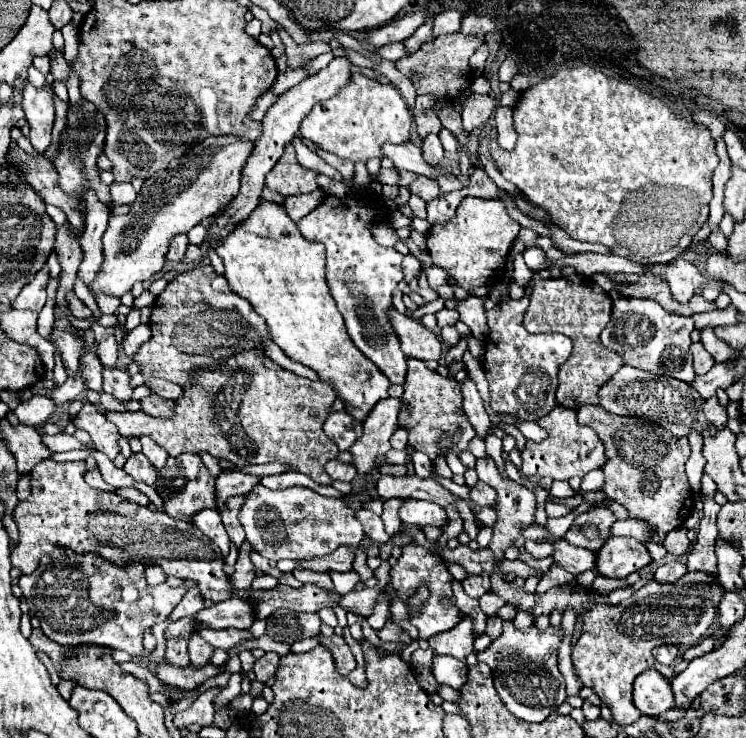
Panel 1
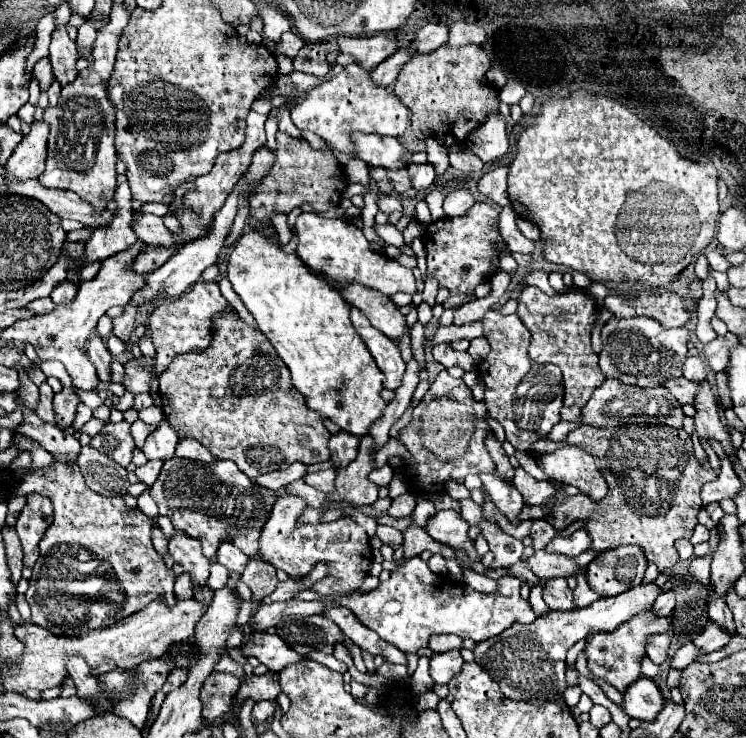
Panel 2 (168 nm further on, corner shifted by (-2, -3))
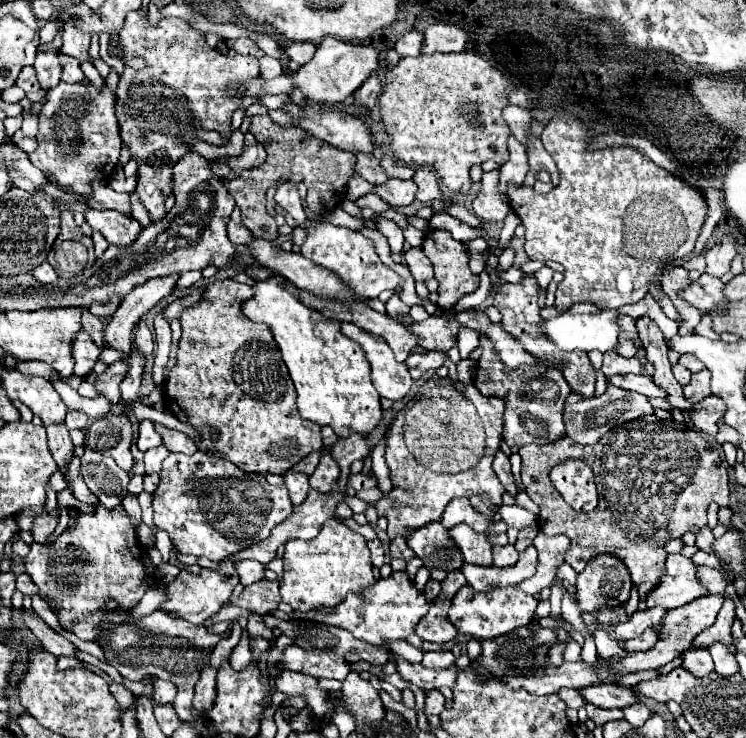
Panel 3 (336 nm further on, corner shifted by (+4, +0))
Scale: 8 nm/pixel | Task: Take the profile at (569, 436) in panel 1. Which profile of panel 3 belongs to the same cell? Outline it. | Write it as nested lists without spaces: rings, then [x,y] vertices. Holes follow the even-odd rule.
[[[567,460],[551,470],[551,480],[565,502],[579,512],[597,508],[597,488],[591,468],[581,460]]]

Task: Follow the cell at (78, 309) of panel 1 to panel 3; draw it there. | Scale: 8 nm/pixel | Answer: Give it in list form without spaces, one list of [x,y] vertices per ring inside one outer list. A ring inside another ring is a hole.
[[[43,262],[41,266],[37,266],[37,268],[33,270],[33,276],[35,276],[39,282],[43,282],[43,284],[51,284],[51,282],[57,280],[57,274],[55,274],[55,270],[51,268],[49,262]]]

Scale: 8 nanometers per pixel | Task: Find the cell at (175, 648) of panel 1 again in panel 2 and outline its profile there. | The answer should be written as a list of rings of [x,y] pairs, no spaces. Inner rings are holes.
[[[173,669],[173,671],[169,673],[165,685],[161,687],[163,693],[167,695],[167,693],[171,693],[173,689],[177,689],[177,685],[181,685],[181,681],[185,681],[185,677],[187,677],[187,669]]]

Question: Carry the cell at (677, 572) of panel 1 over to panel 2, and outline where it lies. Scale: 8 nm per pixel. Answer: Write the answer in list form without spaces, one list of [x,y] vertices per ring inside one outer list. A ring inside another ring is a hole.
[[[663,591],[659,597],[657,597],[657,601],[655,601],[655,613],[659,613],[661,617],[665,617],[665,615],[669,615],[673,609],[675,609],[675,597],[677,597],[677,591]]]

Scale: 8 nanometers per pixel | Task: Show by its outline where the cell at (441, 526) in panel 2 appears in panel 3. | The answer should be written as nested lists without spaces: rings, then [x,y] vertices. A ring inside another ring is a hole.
[[[459,524],[451,528],[451,538],[455,538],[459,550],[465,556],[465,562],[477,564],[477,566],[491,566],[493,564],[493,554],[491,554],[491,544],[485,534],[473,532],[467,524]]]

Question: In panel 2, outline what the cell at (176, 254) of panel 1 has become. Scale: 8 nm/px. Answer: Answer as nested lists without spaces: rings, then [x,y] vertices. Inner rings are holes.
[[[143,215],[139,219],[133,219],[131,225],[135,229],[135,235],[141,237],[151,247],[159,247],[159,249],[175,249],[177,247],[175,235],[165,227],[161,217]]]

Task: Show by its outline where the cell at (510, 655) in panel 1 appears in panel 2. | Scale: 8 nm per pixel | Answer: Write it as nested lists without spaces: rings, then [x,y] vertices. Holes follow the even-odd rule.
[[[655,583],[637,585],[619,593],[617,597],[605,597],[591,603],[585,609],[577,611],[551,611],[543,617],[537,617],[533,623],[513,623],[501,637],[493,637],[493,641],[477,643],[475,647],[475,663],[479,663],[501,687],[501,693],[511,701],[523,701],[535,707],[543,707],[545,701],[559,701],[565,683],[565,653],[589,633],[597,631],[613,631],[617,625],[625,623],[633,613],[645,611],[655,603],[655,597],[661,589]]]

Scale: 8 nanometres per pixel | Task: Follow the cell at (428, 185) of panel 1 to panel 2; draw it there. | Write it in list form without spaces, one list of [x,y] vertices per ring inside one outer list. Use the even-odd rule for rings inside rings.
[[[397,169],[397,171],[389,171],[389,179],[393,181],[393,187],[399,195],[405,195],[409,193],[411,189],[411,179],[409,179],[409,173],[407,169]]]

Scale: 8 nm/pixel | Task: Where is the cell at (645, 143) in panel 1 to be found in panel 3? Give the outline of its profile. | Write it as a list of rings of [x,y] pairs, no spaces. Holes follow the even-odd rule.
[[[553,118],[543,130],[543,146],[553,156],[561,182],[549,194],[537,194],[527,186],[509,186],[511,208],[525,226],[525,252],[531,260],[555,260],[565,266],[565,278],[557,288],[555,308],[567,312],[571,306],[587,302],[597,308],[619,308],[639,302],[651,288],[653,278],[671,260],[687,258],[701,226],[707,218],[707,200],[701,192],[655,166],[633,148],[607,148],[587,152],[591,132],[575,118]]]

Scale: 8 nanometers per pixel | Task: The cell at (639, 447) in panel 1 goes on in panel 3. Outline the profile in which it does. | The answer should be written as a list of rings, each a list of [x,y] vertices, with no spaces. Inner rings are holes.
[[[653,414],[647,416],[647,418],[639,418],[639,420],[631,422],[631,424],[623,424],[623,426],[619,426],[619,428],[615,428],[615,430],[609,430],[607,436],[603,436],[595,446],[579,446],[577,442],[571,442],[571,438],[565,436],[563,442],[555,442],[555,444],[551,444],[551,446],[523,446],[519,454],[521,454],[521,458],[523,458],[523,472],[521,472],[521,478],[523,478],[523,484],[527,486],[527,494],[529,494],[529,498],[541,508],[541,512],[539,512],[539,526],[541,526],[541,530],[543,530],[547,536],[559,536],[559,534],[563,534],[563,536],[567,536],[567,538],[571,540],[571,546],[569,546],[569,550],[567,550],[567,554],[565,554],[565,562],[571,564],[573,570],[579,574],[579,572],[585,570],[585,564],[587,564],[591,558],[599,556],[599,554],[613,554],[613,556],[617,556],[617,558],[627,566],[629,576],[631,576],[631,582],[633,582],[633,586],[635,586],[637,592],[639,592],[639,612],[647,610],[645,596],[647,596],[653,588],[657,588],[659,582],[661,582],[661,578],[663,578],[663,572],[665,572],[665,558],[667,558],[667,552],[665,552],[665,548],[663,548],[665,542],[671,540],[671,538],[681,538],[681,536],[683,536],[685,532],[689,532],[693,526],[697,526],[697,528],[705,526],[705,524],[707,524],[707,506],[709,506],[711,502],[717,502],[719,506],[727,506],[727,504],[729,504],[727,466],[725,466],[725,462],[723,462],[723,458],[721,458],[721,452],[717,452],[717,448],[715,448],[703,434],[699,434],[699,432],[695,432],[695,430],[689,430],[687,426],[677,424],[675,420],[659,420],[659,418],[653,416]],[[571,458],[583,460],[587,466],[591,466],[591,470],[593,470],[593,474],[595,474],[595,484],[597,484],[597,490],[599,490],[599,506],[597,506],[593,512],[577,512],[577,510],[573,510],[571,506],[567,506],[567,502],[563,500],[563,496],[555,490],[553,482],[549,480],[549,466],[557,466],[557,464],[561,464],[561,462],[565,462],[565,460],[571,460]]]

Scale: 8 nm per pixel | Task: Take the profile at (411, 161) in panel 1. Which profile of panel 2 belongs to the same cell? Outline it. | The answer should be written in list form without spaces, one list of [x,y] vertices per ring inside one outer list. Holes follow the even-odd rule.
[[[353,133],[353,143],[357,145],[357,157],[373,167],[405,169],[407,157],[411,157],[411,151],[407,151],[395,137]]]

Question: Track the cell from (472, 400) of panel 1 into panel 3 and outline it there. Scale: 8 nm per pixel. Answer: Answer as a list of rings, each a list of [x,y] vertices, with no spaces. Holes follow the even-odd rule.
[[[497,452],[495,460],[493,460],[493,470],[495,470],[499,482],[503,484],[503,488],[505,488],[505,490],[515,498],[519,490],[517,490],[517,484],[515,484],[515,480],[513,480],[513,474],[511,474],[509,458],[507,458],[503,452]]]

